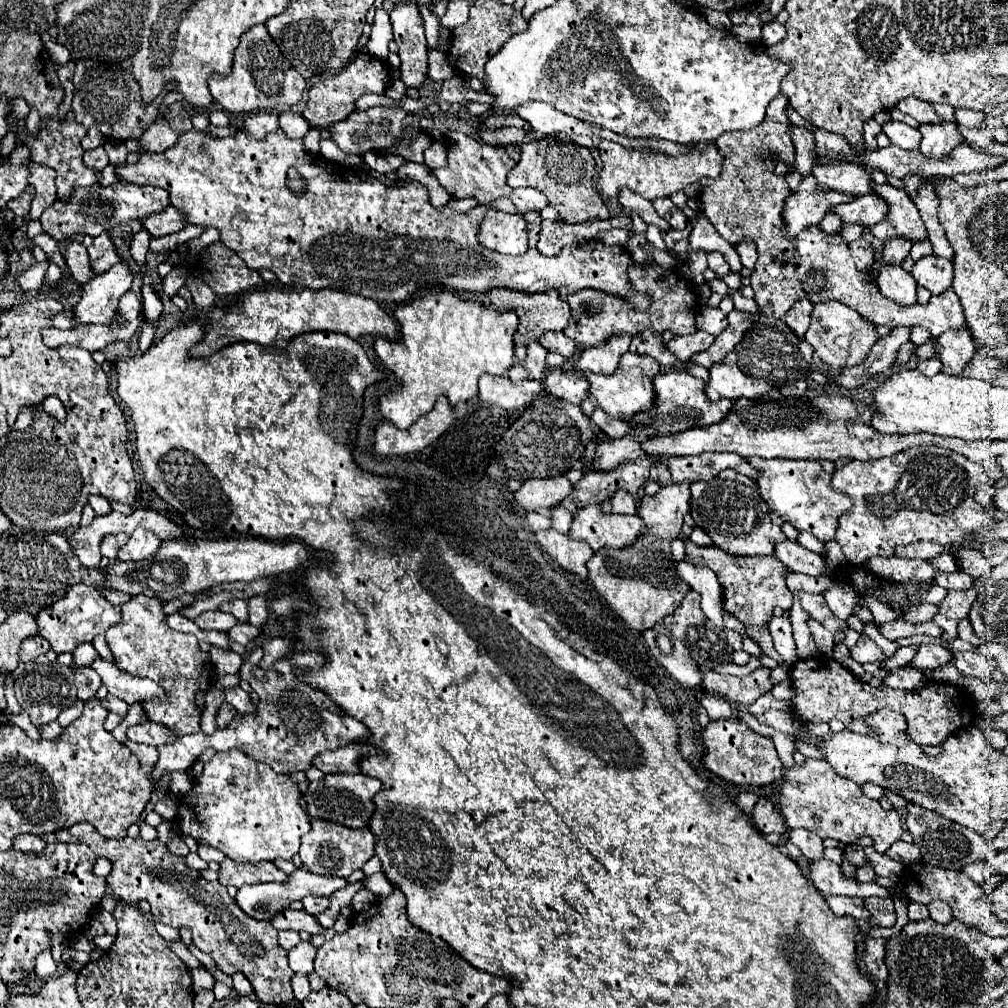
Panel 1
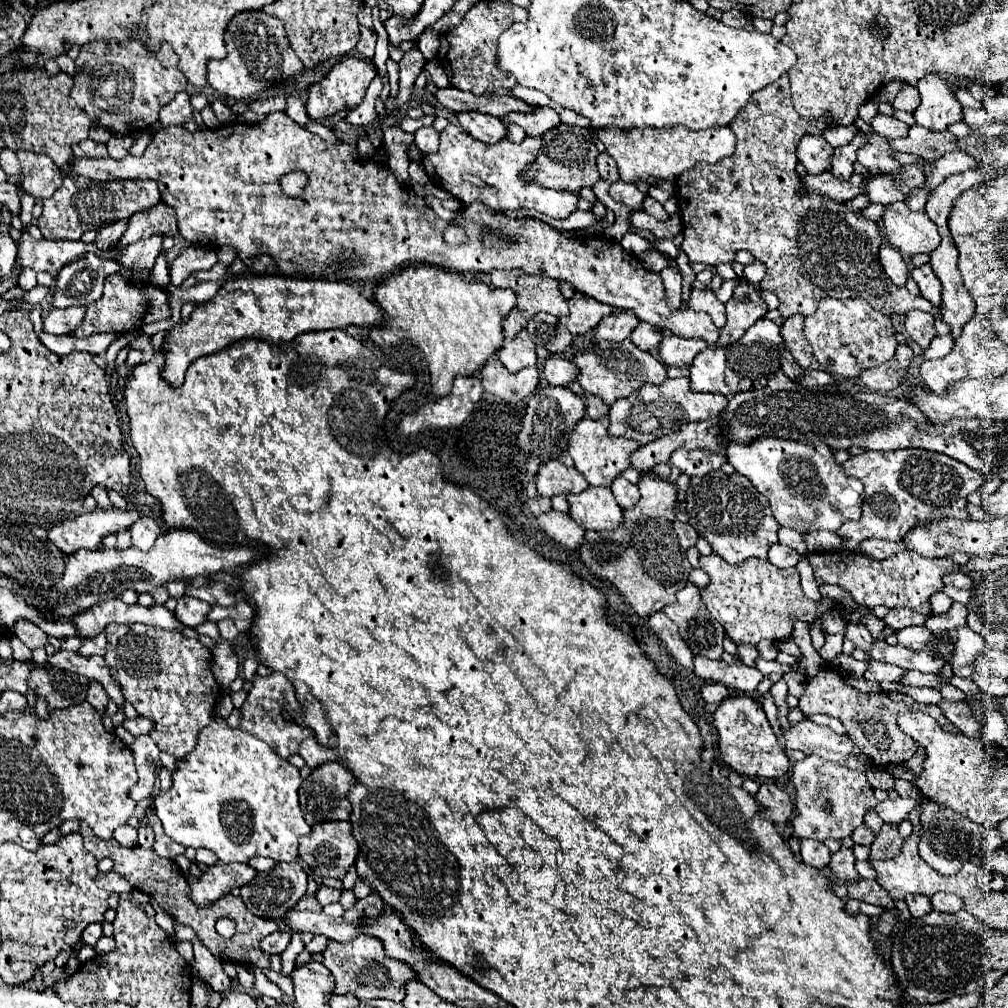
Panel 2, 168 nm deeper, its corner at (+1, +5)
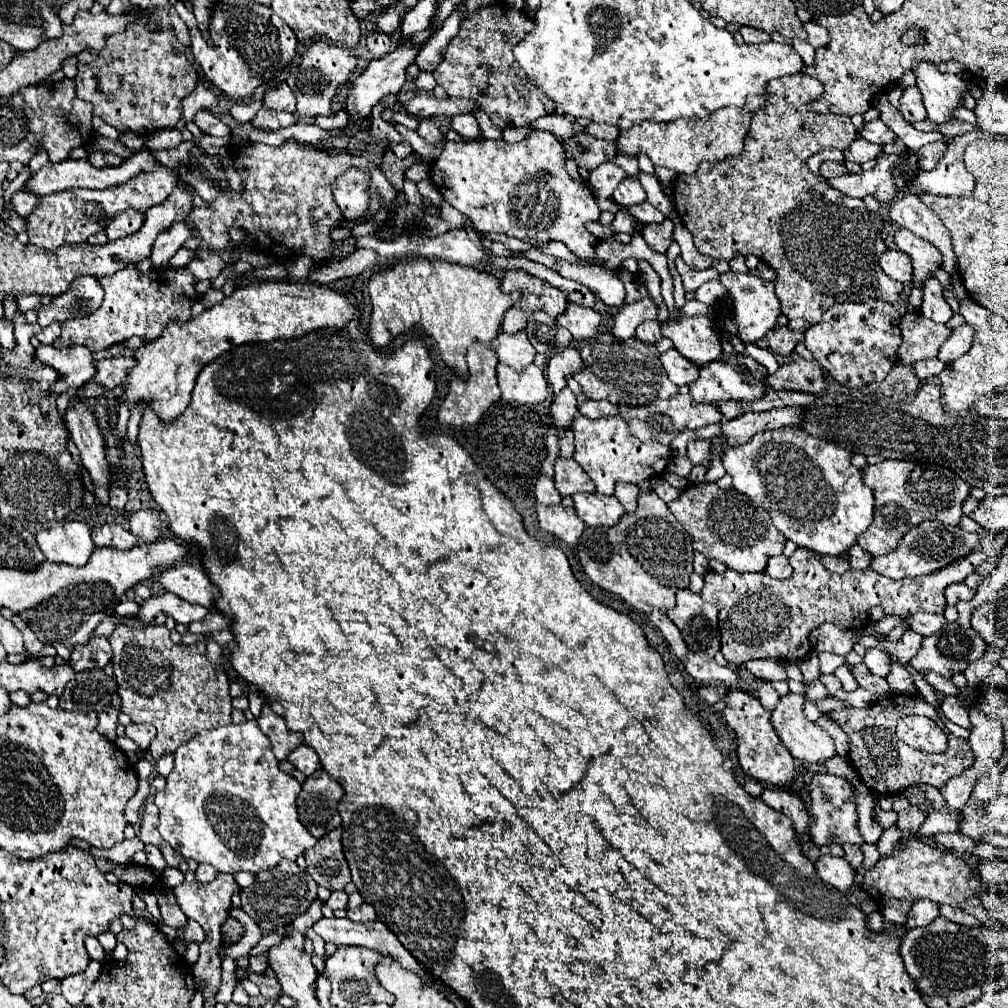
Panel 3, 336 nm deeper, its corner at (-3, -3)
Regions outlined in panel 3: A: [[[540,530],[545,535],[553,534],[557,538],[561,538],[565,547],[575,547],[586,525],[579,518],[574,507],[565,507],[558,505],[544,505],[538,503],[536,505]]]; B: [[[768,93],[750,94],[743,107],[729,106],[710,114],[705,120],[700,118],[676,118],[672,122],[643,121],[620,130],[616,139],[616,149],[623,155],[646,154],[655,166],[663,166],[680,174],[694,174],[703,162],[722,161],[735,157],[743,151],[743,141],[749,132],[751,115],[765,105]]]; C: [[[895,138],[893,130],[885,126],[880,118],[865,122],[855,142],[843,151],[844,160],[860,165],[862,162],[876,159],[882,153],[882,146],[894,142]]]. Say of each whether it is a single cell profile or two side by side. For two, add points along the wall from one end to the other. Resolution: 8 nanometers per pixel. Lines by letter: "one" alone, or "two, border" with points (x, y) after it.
A: one
B: one
C: two, border (858, 137), (878, 143), (881, 146)

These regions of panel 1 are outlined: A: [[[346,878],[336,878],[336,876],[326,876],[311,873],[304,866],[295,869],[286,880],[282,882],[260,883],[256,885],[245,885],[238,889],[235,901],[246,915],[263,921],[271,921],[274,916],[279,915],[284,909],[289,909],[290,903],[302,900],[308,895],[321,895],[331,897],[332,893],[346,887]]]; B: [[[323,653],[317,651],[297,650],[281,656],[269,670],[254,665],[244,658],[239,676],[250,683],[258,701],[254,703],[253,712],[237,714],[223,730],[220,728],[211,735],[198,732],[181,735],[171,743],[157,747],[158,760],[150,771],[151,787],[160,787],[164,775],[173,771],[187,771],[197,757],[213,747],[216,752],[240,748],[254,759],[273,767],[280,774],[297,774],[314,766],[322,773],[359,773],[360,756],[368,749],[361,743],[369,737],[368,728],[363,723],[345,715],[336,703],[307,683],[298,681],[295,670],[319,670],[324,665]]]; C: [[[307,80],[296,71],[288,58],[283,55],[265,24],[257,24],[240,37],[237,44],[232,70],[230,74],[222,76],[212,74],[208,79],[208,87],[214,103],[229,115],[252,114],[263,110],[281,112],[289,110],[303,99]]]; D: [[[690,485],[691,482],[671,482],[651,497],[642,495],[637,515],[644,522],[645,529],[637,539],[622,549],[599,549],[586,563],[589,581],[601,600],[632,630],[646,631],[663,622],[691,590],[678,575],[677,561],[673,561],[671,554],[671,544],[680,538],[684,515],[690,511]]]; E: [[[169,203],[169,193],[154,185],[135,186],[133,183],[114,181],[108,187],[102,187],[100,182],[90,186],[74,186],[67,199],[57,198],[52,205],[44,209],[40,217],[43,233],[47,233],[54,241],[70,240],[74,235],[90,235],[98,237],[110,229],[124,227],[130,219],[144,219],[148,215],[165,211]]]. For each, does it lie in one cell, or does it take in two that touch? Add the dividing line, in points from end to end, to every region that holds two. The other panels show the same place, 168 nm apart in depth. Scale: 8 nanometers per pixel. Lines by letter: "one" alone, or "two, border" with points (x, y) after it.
A: one
B: two, border (349, 745), (345, 744), (317, 754), (311, 761), (313, 765)
C: one
D: one
E: one

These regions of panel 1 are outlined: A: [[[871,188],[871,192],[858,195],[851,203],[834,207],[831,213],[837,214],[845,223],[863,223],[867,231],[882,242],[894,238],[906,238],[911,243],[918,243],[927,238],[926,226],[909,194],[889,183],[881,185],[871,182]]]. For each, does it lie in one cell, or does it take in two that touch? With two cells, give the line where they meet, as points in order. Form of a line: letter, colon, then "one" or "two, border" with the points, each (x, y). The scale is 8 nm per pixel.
A: two, border (872, 188), (883, 199), (888, 206), (888, 210), (884, 218), (872, 224), (867, 230)

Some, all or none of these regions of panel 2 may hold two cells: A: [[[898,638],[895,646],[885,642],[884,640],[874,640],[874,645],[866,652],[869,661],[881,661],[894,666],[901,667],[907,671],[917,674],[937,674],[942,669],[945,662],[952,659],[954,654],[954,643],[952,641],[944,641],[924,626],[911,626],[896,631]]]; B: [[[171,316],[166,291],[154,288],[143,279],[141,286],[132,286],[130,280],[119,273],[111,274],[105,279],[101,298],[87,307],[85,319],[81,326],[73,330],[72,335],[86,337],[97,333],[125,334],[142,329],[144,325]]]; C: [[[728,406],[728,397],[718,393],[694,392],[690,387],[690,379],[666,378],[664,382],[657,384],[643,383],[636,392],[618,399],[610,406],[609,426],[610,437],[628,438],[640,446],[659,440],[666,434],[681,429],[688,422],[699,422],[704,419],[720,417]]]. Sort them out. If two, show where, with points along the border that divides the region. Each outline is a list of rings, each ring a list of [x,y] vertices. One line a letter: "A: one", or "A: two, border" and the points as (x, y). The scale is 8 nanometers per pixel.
A: two, border (935, 636), (922, 649), (917, 651), (897, 643)
B: one
C: one

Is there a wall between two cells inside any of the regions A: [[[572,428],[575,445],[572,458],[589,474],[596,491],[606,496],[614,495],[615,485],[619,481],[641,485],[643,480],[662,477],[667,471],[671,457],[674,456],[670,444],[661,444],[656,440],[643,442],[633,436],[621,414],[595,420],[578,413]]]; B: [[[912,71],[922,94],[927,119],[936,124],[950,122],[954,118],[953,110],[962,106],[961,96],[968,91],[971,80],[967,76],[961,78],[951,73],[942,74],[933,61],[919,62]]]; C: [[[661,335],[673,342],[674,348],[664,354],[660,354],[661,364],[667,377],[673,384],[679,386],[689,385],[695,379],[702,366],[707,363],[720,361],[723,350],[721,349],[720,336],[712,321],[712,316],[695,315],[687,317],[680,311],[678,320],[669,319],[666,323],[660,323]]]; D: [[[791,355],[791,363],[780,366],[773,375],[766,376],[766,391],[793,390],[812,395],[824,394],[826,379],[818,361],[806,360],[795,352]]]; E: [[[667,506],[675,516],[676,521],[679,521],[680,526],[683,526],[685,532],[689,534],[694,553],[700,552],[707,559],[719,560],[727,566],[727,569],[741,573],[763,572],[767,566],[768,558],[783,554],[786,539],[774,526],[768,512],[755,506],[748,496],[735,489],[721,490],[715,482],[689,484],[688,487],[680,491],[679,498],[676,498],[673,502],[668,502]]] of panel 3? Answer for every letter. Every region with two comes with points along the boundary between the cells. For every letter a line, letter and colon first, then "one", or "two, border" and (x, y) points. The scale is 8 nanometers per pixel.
A: one
B: one
C: two, border (674, 349), (687, 359), (700, 368)
D: one
E: one

